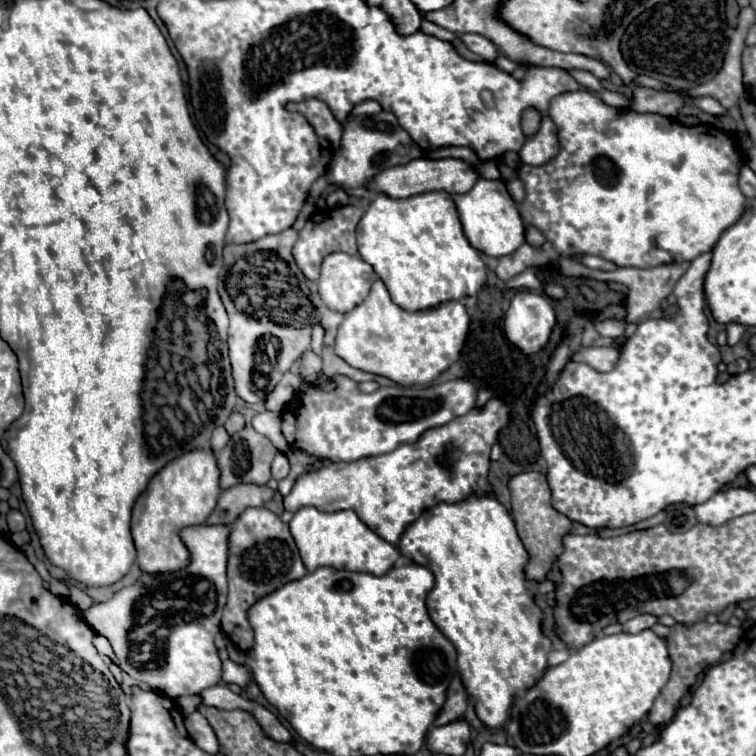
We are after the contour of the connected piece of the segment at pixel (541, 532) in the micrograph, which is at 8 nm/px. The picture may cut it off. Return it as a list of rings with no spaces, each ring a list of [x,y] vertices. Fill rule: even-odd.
[[[523,472],[509,480],[509,492],[511,492],[511,508],[513,508],[513,520],[519,532],[519,538],[529,554],[529,562],[525,566],[525,576],[529,580],[545,580],[547,572],[551,570],[557,556],[563,552],[563,536],[571,530],[571,520],[557,512],[551,504],[551,490],[547,484],[547,478],[541,472]]]

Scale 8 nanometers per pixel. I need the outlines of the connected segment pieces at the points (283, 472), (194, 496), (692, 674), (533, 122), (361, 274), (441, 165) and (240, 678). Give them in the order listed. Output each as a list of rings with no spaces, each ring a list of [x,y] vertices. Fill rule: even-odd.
[[[277,452],[273,458],[273,464],[271,464],[271,476],[275,480],[283,480],[287,474],[289,474],[289,462],[283,452]]]
[[[211,446],[183,452],[179,460],[171,460],[163,472],[157,472],[151,478],[151,484],[147,484],[133,506],[131,524],[137,560],[143,572],[175,572],[189,564],[189,552],[181,542],[179,532],[185,526],[203,524],[217,504],[219,492],[219,466]]]
[[[697,622],[693,626],[681,626],[681,624],[671,626],[671,632],[667,636],[667,648],[669,648],[669,656],[673,660],[673,672],[671,672],[669,682],[663,686],[661,696],[655,700],[651,712],[647,714],[647,722],[655,726],[655,732],[663,730],[671,722],[671,716],[675,712],[675,704],[683,698],[683,694],[695,682],[697,674],[703,672],[705,668],[717,664],[725,652],[731,652],[735,648],[735,644],[739,642],[741,634],[743,634],[741,628],[731,628],[721,622],[717,622],[717,624]]]
[[[527,108],[527,110],[523,112],[523,120],[521,120],[521,126],[523,126],[525,136],[533,136],[533,134],[539,130],[539,124],[541,124],[541,114],[539,114],[539,110]]]
[[[335,252],[323,260],[317,286],[325,306],[345,314],[367,298],[375,280],[375,270],[361,256]]]
[[[419,158],[411,160],[405,166],[393,166],[383,172],[379,172],[373,182],[369,182],[369,188],[373,192],[385,192],[391,198],[409,198],[413,194],[423,194],[423,192],[433,192],[433,190],[445,190],[449,194],[463,194],[473,188],[477,182],[477,172],[473,166],[469,166],[463,160],[455,158],[443,158],[443,160],[429,160],[429,158]]]
[[[225,660],[225,662],[223,662],[221,680],[223,680],[225,684],[235,682],[235,684],[239,684],[239,686],[243,688],[243,692],[245,692],[247,682],[251,682],[251,670],[249,670],[247,666],[241,666],[241,664],[235,664],[235,662],[231,662],[231,660]]]

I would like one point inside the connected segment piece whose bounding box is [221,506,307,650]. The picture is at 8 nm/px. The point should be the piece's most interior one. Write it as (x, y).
(262, 555)

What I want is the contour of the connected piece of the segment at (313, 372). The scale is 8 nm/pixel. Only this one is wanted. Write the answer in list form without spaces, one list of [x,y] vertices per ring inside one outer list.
[[[309,348],[309,350],[301,356],[299,378],[301,378],[303,382],[313,382],[319,372],[321,372],[321,358]]]

